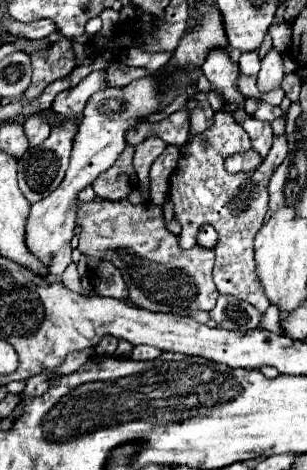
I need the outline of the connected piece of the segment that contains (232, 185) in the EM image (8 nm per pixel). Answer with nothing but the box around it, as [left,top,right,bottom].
[169,111,287,319]

